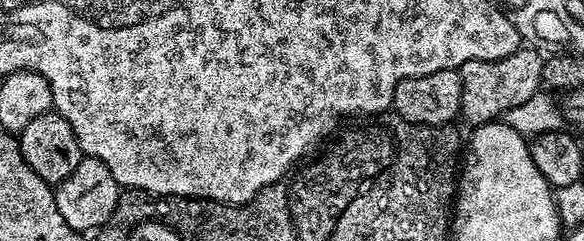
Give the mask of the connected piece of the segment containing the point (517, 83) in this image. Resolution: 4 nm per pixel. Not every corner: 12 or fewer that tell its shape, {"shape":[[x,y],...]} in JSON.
{"shape":[[543,55],[465,61],[461,116],[502,119],[543,88]]}

